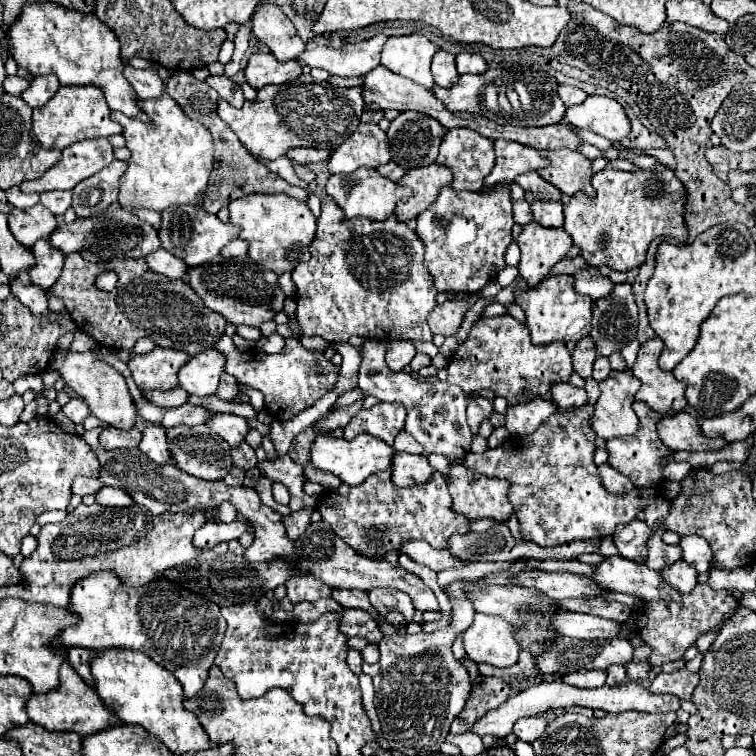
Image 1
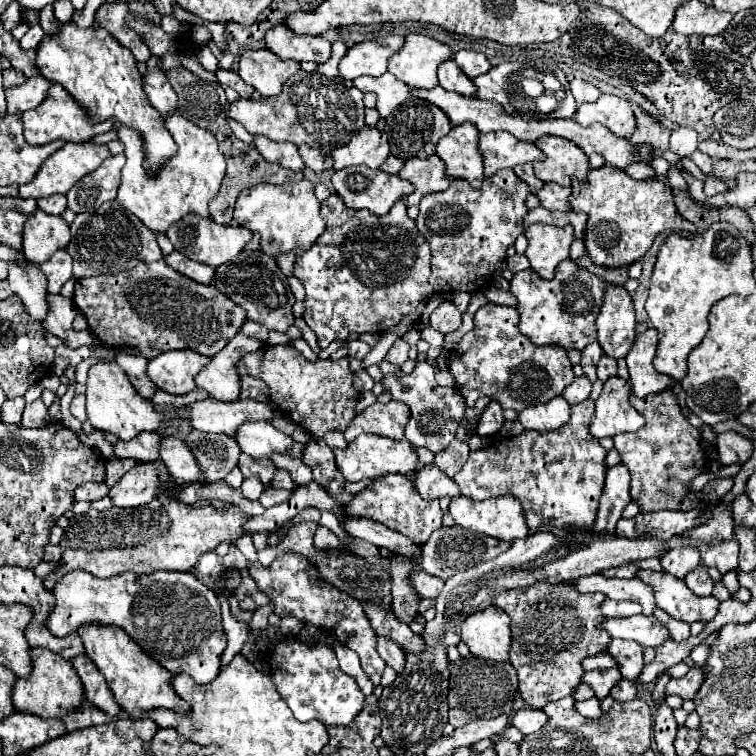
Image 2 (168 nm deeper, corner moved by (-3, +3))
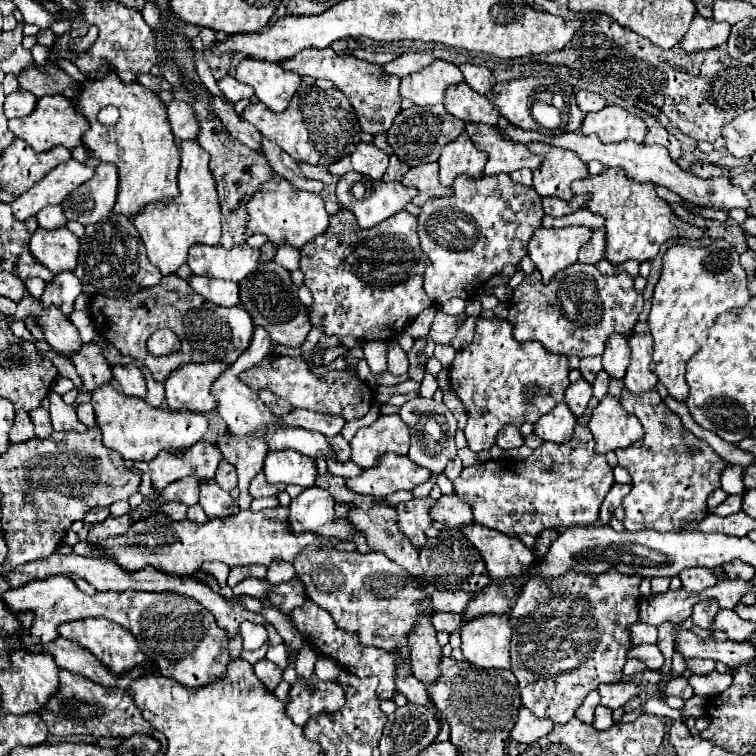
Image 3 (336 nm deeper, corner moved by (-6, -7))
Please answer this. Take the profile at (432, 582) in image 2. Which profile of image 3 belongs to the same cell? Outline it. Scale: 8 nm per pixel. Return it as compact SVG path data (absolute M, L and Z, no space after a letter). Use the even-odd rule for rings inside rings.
M435 590L431 600L433 600L433 608L437 612L457 612L457 614L461 614L461 612L465 612L465 608L467 608L469 600L473 600L473 596L475 594L461 592L461 590L455 590L455 592Z

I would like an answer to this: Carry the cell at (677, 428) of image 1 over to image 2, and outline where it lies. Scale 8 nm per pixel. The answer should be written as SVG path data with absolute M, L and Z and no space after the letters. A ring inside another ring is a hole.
M730 430L730 432L722 432L716 434L716 442L714 442L716 450L718 450L718 460L728 466L728 464L744 464L750 456L752 456L752 442L746 440L744 436L740 436L738 432Z

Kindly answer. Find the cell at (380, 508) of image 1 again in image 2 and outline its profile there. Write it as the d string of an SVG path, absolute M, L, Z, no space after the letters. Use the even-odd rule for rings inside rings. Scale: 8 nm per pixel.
M386 474L386 478L376 478L366 490L354 494L354 498L344 506L344 514L354 518L354 516L366 516L372 518L404 536L408 536L414 544L426 542L426 538L430 538L430 534L434 530L438 530L438 526L442 526L442 508L440 508L440 500L430 500L426 502L418 490L414 490L414 484L402 476L402 474Z

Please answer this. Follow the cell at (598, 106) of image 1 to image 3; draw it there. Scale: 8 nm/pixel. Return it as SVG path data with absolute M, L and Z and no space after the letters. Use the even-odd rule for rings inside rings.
M605 106L599 112L591 112L585 116L581 124L583 134L597 134L599 140L605 144L621 142L621 140L633 140L643 142L647 134L645 122L619 106Z

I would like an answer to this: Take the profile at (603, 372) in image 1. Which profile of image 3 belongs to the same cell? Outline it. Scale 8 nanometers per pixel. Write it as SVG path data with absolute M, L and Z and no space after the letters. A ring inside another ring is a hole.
M601 370L593 382L593 396L599 400L603 396L607 396L607 386L609 386L609 374L605 370Z

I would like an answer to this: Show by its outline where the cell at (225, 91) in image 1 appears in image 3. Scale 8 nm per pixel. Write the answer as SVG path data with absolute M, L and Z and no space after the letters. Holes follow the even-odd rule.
M225 76L217 84L219 84L219 90L225 94L225 98L229 98L231 102L239 102L243 98L251 98L253 96L253 88L241 84L233 76Z

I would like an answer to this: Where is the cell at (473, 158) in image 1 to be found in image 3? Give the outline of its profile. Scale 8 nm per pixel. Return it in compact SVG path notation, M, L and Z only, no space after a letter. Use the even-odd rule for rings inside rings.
M463 134L461 138L453 140L443 148L439 158L439 180L441 184L451 186L455 176L459 174L469 174L471 178L479 178L483 174L485 160L487 160L485 152L477 150L469 140L469 136Z

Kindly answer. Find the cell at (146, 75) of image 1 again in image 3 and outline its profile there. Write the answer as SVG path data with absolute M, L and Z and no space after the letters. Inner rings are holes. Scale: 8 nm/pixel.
M173 100L167 106L167 116L177 140L197 140L199 136L199 120L193 108L181 100Z

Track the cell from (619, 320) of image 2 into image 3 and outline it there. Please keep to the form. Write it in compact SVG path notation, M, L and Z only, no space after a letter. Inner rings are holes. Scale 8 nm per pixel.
M613 334L607 340L605 352L603 352L603 370L609 372L611 378L623 378L625 370L629 366L629 356L631 348L627 344L627 336L623 334Z

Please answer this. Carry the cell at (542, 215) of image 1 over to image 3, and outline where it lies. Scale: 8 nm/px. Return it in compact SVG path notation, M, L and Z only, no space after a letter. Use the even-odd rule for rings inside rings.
M543 198L543 210L549 216L567 216L573 214L577 208L573 202L565 202L561 198Z

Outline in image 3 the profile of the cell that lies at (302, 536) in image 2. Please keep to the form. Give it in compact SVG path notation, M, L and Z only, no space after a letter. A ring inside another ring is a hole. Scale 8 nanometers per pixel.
M307 548L293 562L297 576L305 584L307 598L325 608L335 624L359 636L359 644L383 648L395 656L399 676L413 676L409 656L409 634L413 632L419 616L433 616L429 604L429 590L399 564L393 564L381 552L339 552L339 550L313 550Z

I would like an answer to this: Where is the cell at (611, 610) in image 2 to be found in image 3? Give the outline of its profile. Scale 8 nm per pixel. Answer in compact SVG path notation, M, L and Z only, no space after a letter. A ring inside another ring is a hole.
M637 622L629 628L629 632L631 632L631 642L637 646L639 644L657 644L657 630L651 624Z

